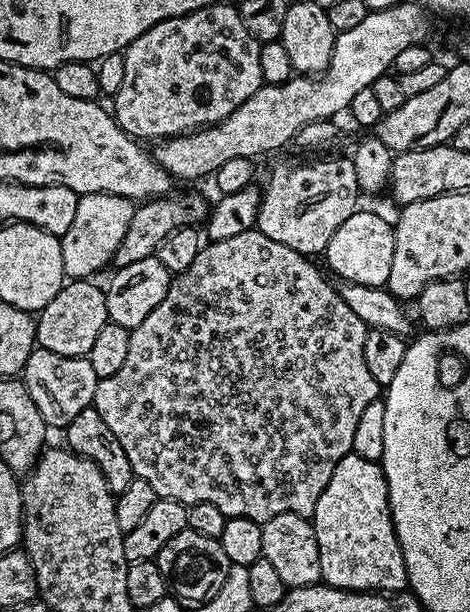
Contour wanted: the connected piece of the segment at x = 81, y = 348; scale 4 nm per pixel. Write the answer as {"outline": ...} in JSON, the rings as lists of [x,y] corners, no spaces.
{"outline":[[[90,278],[73,279],[64,282],[57,297],[53,297],[53,301],[49,301],[49,305],[45,305],[38,311],[35,319],[35,341],[40,348],[59,353],[62,357],[87,356],[89,349],[93,349],[93,340],[101,333],[101,329],[105,329],[108,321],[106,290],[102,286],[98,287]]]}

